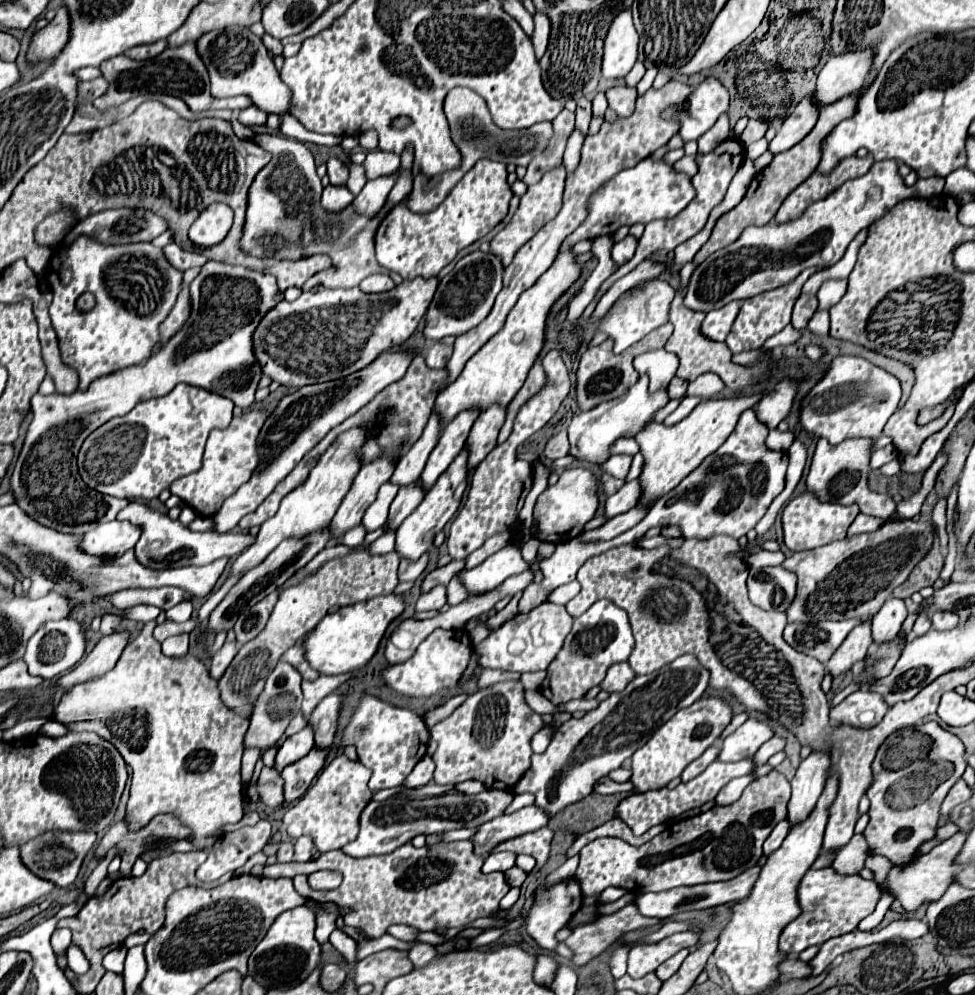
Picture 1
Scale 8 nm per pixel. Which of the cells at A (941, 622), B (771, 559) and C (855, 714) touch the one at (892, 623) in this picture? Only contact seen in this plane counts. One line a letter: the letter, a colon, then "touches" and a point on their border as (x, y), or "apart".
A: apart
B: apart
C: apart

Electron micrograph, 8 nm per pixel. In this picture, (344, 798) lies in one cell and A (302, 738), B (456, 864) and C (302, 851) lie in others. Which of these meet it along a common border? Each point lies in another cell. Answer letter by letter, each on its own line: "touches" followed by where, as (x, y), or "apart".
A: apart
B: touches (330, 850)
C: touches (312, 839)

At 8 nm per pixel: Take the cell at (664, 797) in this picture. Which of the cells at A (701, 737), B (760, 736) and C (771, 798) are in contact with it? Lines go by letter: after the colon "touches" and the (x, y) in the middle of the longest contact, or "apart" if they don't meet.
A: touches (651, 789)
B: touches (733, 761)
C: touches (675, 819)

